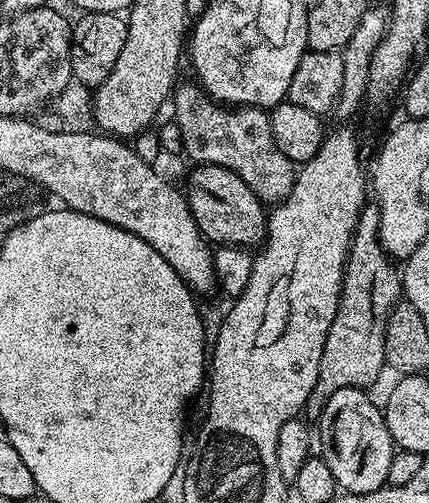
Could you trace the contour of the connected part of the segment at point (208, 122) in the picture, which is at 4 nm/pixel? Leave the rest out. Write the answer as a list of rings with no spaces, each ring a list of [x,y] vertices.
[[[179,82],[172,92],[172,107],[174,103],[174,114],[172,119],[179,125],[182,134],[182,145],[184,155],[190,159],[195,159],[195,164],[218,165],[236,173],[253,191],[258,194],[259,199],[263,201],[281,201],[286,198],[286,194],[292,189],[294,177],[296,174],[295,164],[290,162],[284,153],[276,145],[272,137],[272,125],[270,116],[260,107],[240,107],[237,109],[227,109],[211,99],[197,82],[191,83]]]

